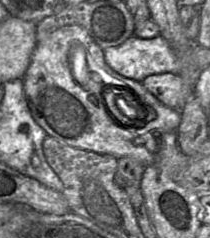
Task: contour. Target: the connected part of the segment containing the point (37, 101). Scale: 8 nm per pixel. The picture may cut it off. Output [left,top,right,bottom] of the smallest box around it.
[22,25,181,167]

